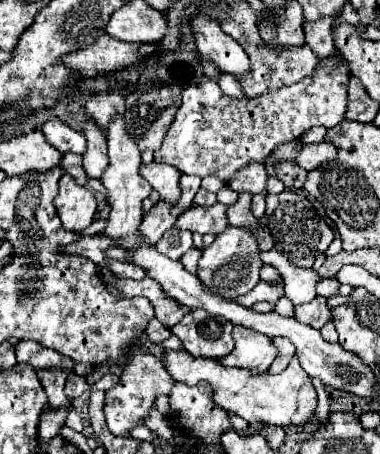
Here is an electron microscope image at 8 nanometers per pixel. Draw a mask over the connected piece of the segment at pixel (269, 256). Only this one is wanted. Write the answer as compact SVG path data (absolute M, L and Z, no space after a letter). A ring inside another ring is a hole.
M268 249L268 251L258 251L258 257L276 267L280 271L280 275L284 277L284 295L294 303L308 303L314 299L316 293L316 283L318 283L318 273L314 269L300 269L294 267L292 263L288 263L276 249Z

